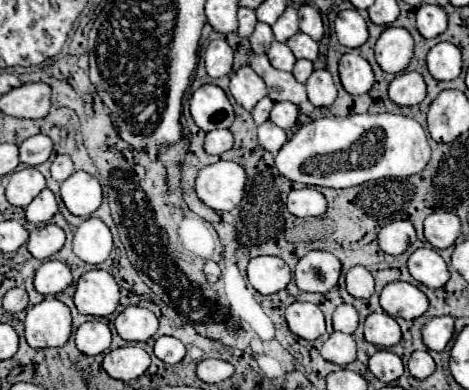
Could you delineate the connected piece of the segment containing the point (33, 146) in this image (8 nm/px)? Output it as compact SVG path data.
M33 135L21 143L19 151L21 151L21 155L19 155L21 163L35 167L49 159L49 155L53 151L53 141L47 135Z

